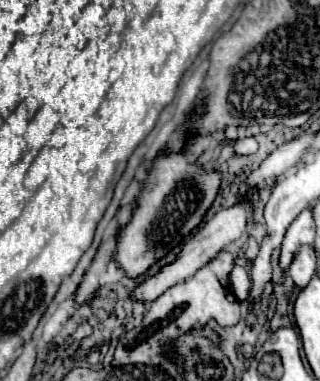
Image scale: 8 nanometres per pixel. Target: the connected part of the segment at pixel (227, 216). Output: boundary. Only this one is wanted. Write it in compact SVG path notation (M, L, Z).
M248 195L246 201L238 201L238 203L230 205L230 207L222 207L210 221L204 223L204 227L200 227L200 231L198 231L192 239L188 239L188 241L182 245L182 249L178 251L178 255L176 255L176 259L174 259L172 263L164 265L156 275L150 275L150 277L146 277L144 281L140 281L140 283L130 291L130 299L138 301L138 303L154 301L154 299L160 297L166 289L170 289L172 285L176 285L176 283L192 277L200 267L204 267L206 263L210 263L210 261L218 255L218 251L222 251L226 245L230 245L232 241L236 241L236 239L246 231L246 223L252 219L252 205L254 205L254 201L256 201L256 197Z

